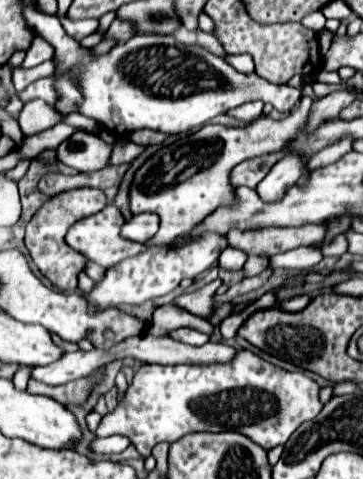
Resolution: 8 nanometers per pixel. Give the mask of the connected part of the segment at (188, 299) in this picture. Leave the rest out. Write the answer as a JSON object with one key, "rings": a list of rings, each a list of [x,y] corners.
{"rings":[[[217,278],[196,294],[184,294],[184,296],[176,298],[174,304],[180,306],[180,308],[186,308],[188,312],[192,312],[192,314],[196,314],[200,318],[208,318],[212,302],[214,302],[214,290],[217,290],[221,284],[222,280]]]}

